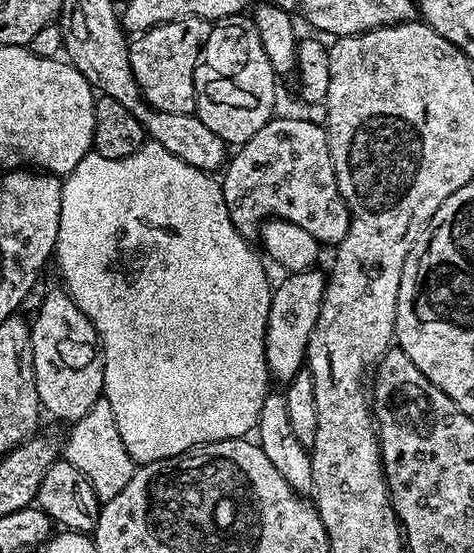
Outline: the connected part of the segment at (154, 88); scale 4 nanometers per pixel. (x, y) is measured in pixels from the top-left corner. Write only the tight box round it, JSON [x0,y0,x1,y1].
[129,16,212,114]

